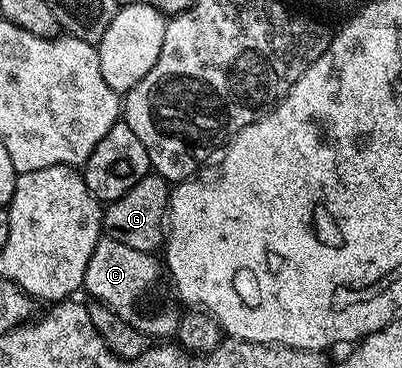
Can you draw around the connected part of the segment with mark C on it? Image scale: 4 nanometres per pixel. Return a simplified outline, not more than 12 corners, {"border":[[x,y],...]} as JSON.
{"border":[[102,236],[84,292],[153,339],[176,334],[178,314],[137,310],[163,277],[153,253]]}

